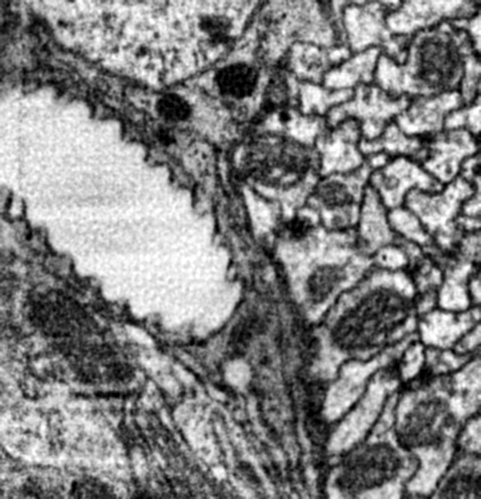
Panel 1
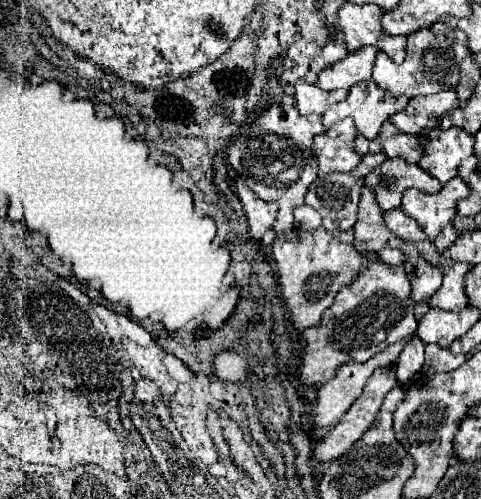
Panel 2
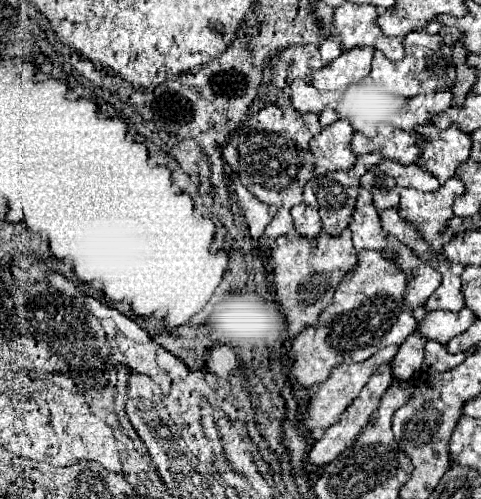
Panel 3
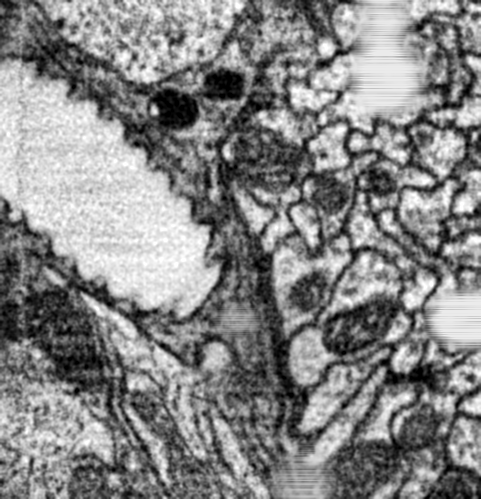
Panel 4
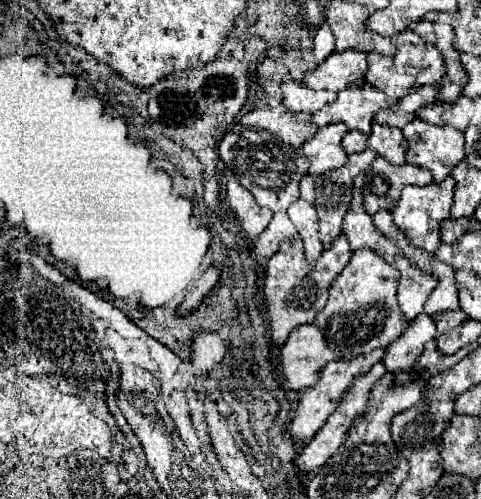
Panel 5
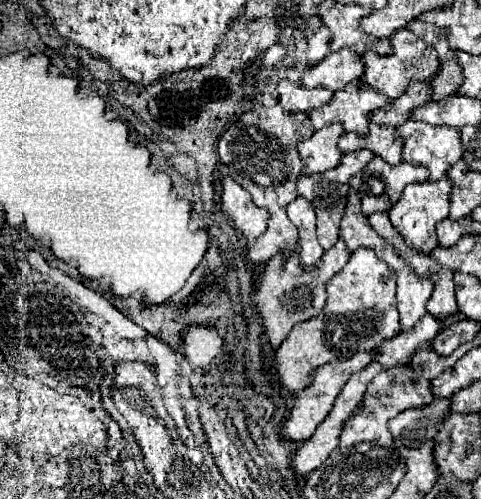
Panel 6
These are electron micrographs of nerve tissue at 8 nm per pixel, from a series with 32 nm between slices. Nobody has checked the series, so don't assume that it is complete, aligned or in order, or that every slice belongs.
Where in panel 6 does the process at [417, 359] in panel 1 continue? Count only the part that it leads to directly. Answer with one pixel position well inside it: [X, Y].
[399, 350]

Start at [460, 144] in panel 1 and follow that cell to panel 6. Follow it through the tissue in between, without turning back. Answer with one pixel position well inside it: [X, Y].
[437, 147]

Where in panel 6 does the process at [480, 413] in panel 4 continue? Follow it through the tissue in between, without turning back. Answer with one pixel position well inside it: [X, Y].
[479, 397]

